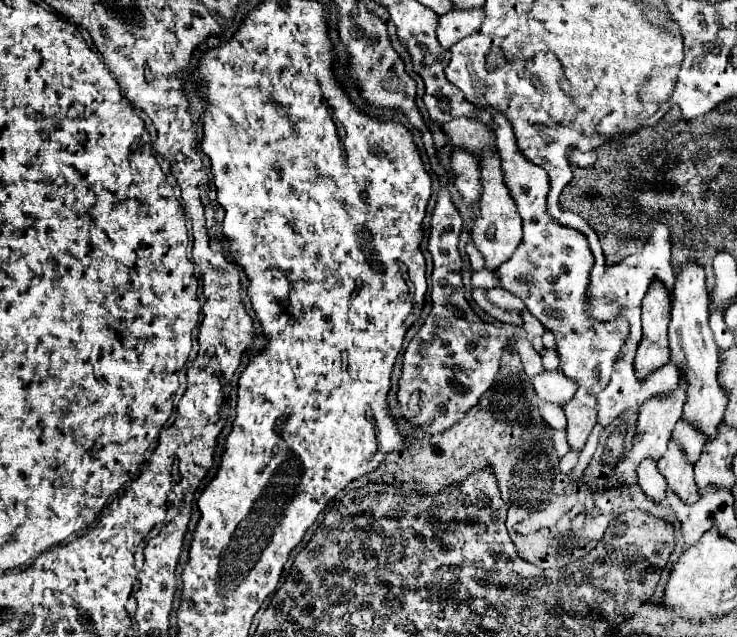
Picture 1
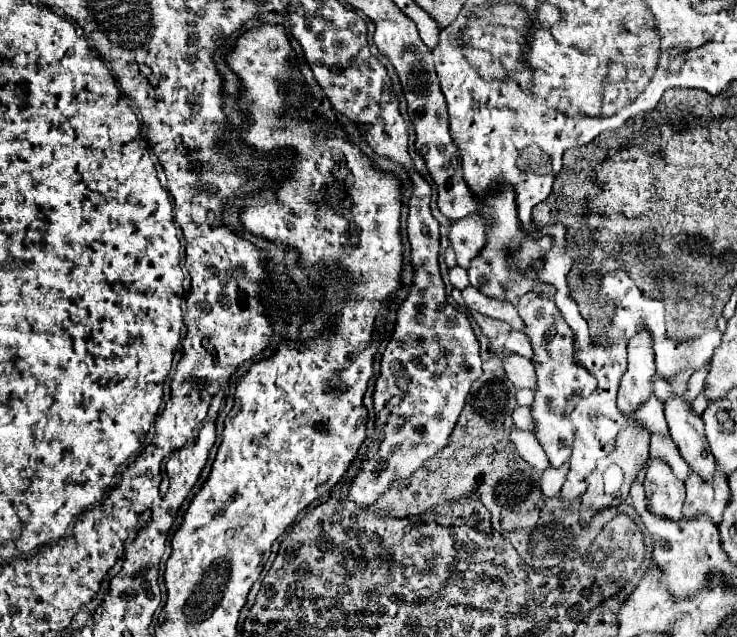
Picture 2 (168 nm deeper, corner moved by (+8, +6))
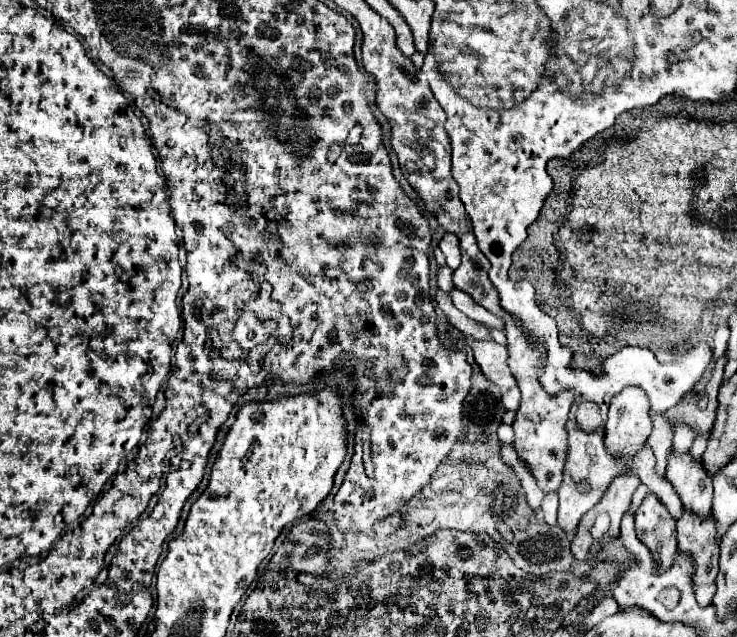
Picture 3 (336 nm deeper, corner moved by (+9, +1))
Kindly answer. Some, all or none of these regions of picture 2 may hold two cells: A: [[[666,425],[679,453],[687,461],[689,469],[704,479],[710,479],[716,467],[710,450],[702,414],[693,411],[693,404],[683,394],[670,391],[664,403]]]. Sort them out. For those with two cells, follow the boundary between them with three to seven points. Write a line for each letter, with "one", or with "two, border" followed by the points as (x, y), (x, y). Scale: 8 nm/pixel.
A: one

